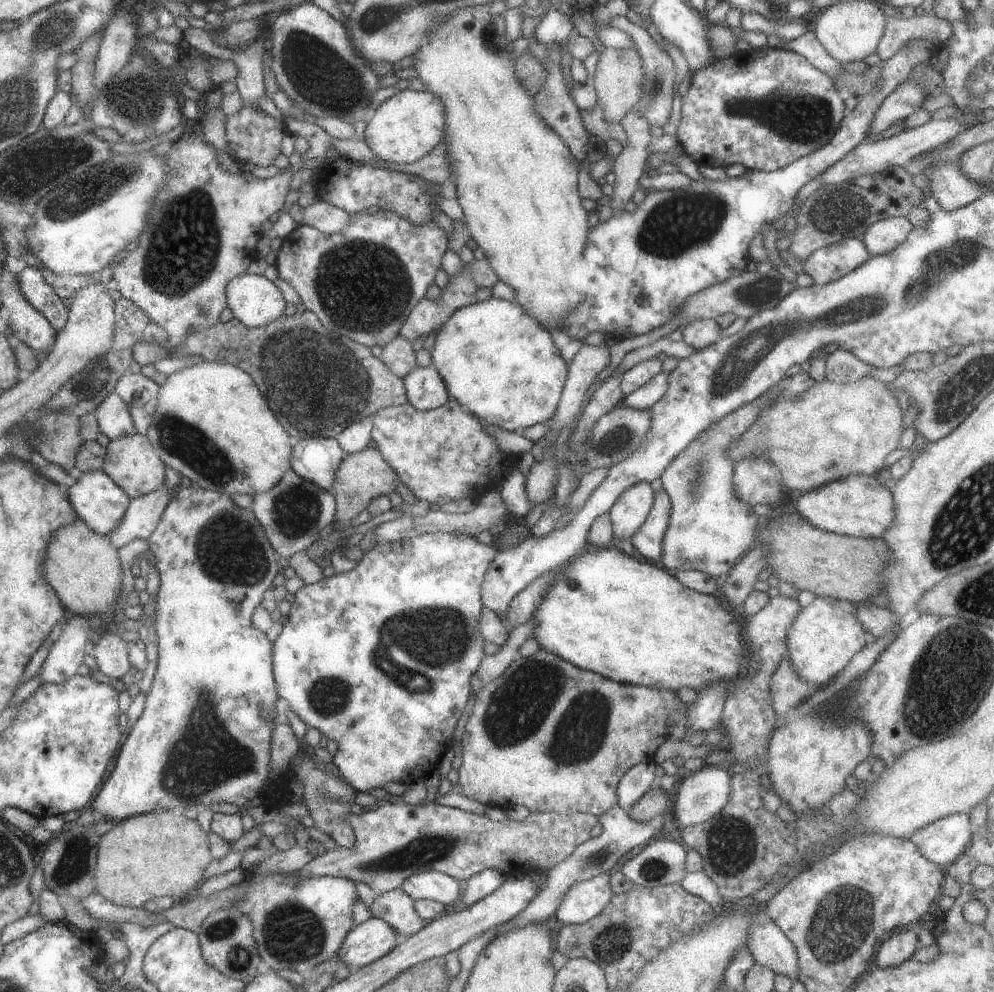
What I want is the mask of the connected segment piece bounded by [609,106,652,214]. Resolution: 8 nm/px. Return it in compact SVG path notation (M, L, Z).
M636 106L630 108L619 122L626 132L627 145L615 157L613 172L616 174L616 182L609 205L612 214L625 211L624 206L637 189L638 181L646 175L644 168L649 156L646 146L652 140L649 133L651 126L634 112L634 108Z

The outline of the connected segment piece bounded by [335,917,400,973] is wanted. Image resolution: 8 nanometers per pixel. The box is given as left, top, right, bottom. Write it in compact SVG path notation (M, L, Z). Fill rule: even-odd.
M370 917L348 932L335 956L353 973L394 950L398 937L384 920Z

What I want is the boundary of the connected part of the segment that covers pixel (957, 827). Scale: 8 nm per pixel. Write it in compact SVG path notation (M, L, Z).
M958 812L914 830L910 842L918 848L922 858L926 858L930 864L938 864L938 868L942 869L966 850L975 829L970 813Z

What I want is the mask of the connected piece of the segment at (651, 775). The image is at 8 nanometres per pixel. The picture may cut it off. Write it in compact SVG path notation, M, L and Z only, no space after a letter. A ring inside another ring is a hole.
M644 761L624 772L617 786L617 804L629 809L652 786L658 784L655 770L655 762Z

